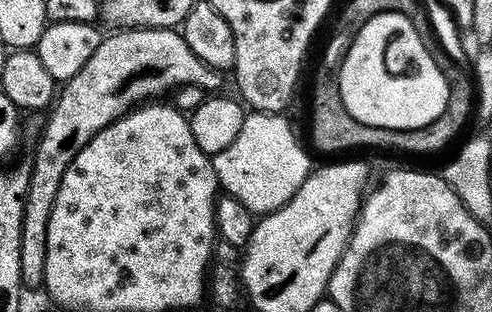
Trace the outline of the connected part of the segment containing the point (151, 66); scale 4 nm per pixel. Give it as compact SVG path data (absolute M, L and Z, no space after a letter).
M127 28L114 30L110 36L105 35L95 53L88 58L87 65L74 74L70 80L65 81L55 102L49 111L49 118L40 136L40 140L34 152L34 162L29 167L29 186L26 188L26 197L23 200L21 242L20 242L20 270L22 287L27 291L42 288L45 283L47 260L47 224L51 217L52 206L55 205L57 191L60 190L60 182L64 172L71 162L95 137L95 134L106 125L110 125L129 112L132 108L139 107L147 102L157 101L167 92L173 93L175 89L184 86L200 86L207 93L214 94L224 80L223 73L217 72L212 66L200 62L196 53L184 42L181 31L172 28Z

